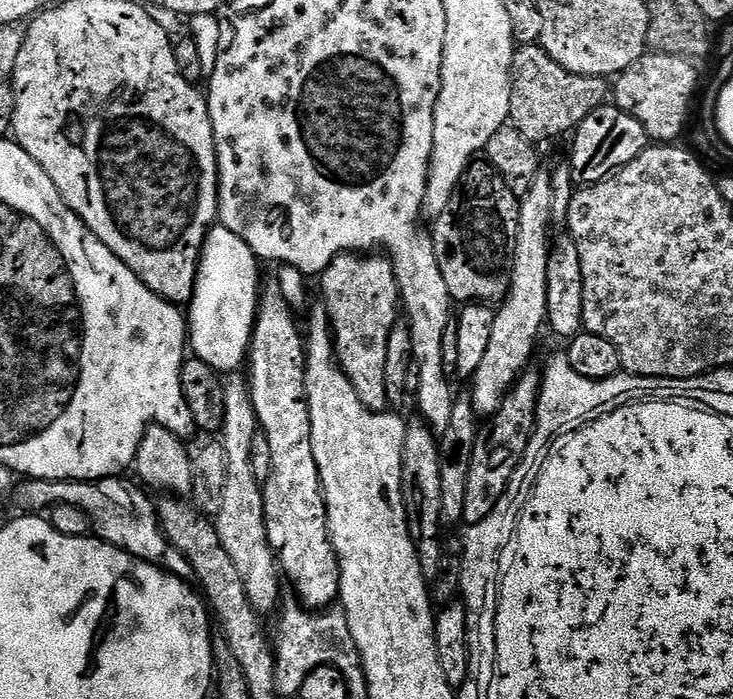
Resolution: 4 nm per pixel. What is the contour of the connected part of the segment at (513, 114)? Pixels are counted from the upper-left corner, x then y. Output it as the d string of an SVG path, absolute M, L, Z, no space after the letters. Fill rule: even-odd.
M524 46L516 53L516 57L512 59L512 89L510 90L510 114L508 115L511 127L518 129L526 137L526 139L539 142L539 140L552 140L555 136L560 136L563 132L571 133L581 122L587 118L591 112L605 107L606 99L610 96L610 84L603 76L583 76L582 74L574 74L570 70L566 70L562 66L558 66L558 62L554 62L554 58L550 58L550 54L542 46Z

